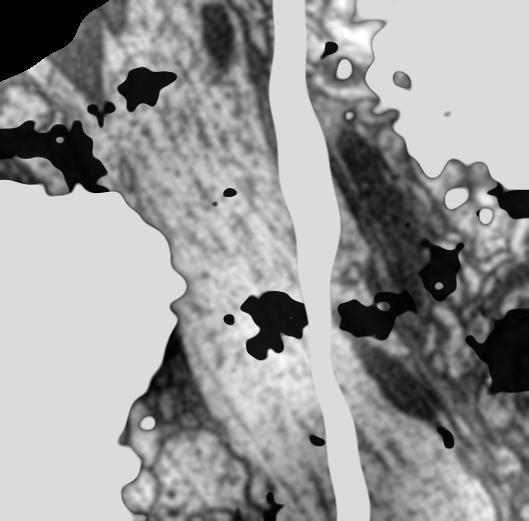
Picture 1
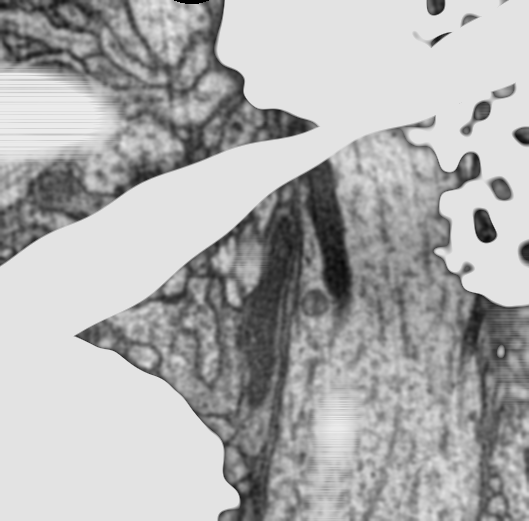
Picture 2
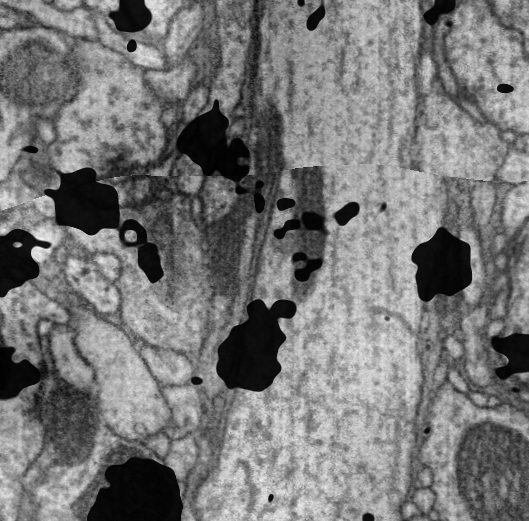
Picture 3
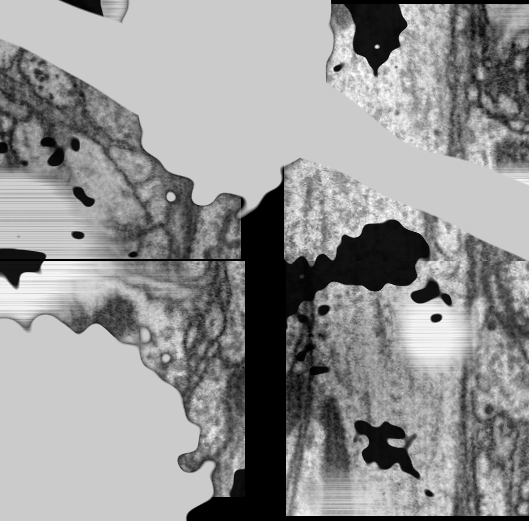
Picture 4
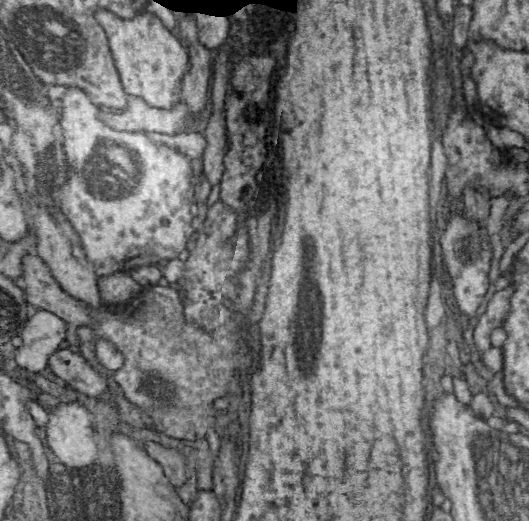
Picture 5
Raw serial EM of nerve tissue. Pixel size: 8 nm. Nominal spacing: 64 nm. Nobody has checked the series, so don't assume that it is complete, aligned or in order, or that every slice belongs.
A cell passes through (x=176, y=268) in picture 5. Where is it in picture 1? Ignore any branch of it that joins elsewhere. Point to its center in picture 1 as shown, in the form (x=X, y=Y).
(x=473, y=282)

